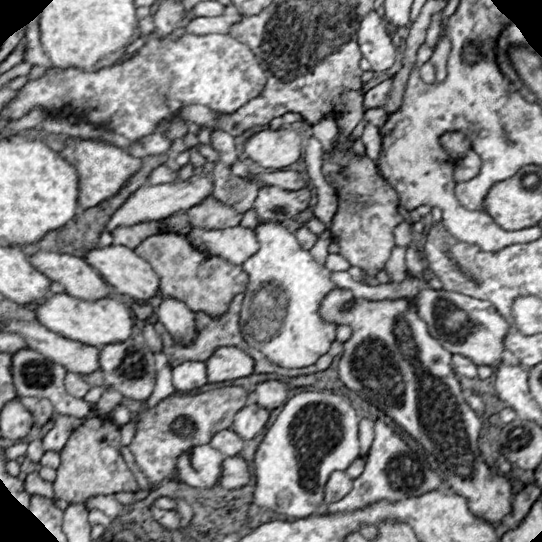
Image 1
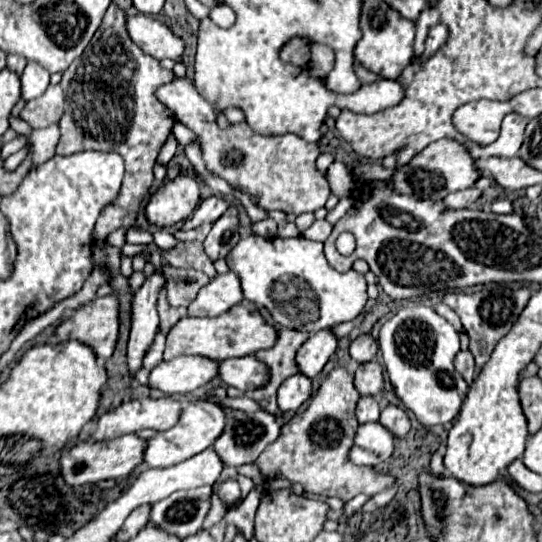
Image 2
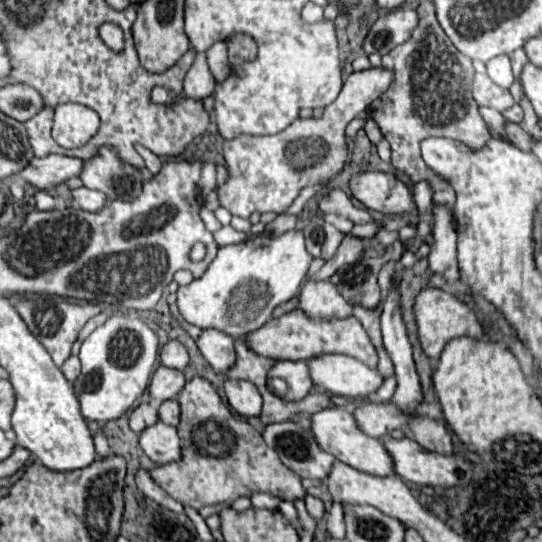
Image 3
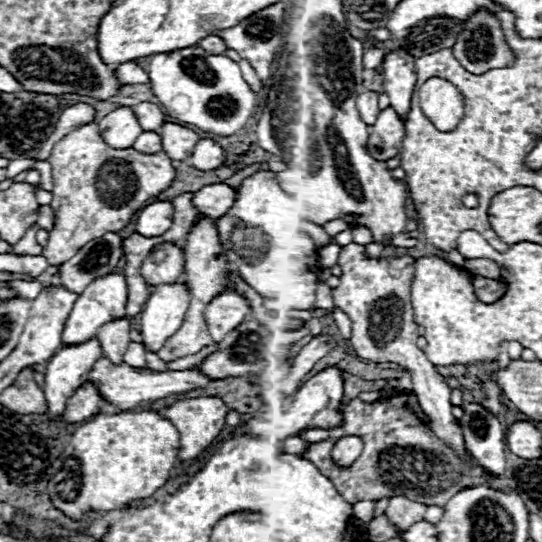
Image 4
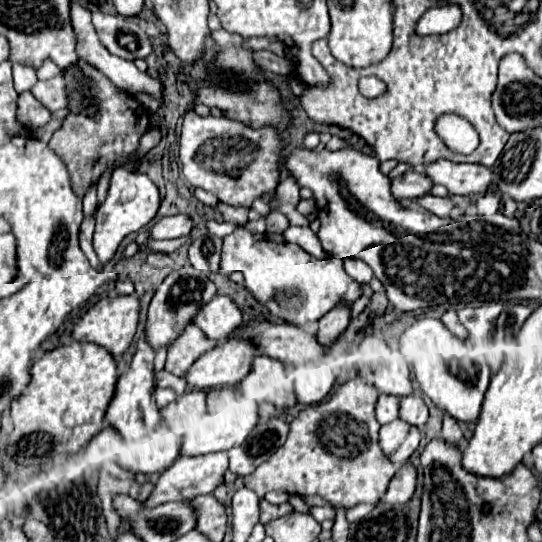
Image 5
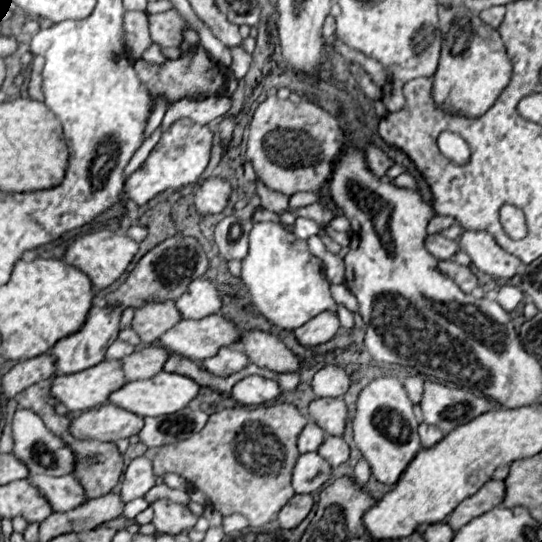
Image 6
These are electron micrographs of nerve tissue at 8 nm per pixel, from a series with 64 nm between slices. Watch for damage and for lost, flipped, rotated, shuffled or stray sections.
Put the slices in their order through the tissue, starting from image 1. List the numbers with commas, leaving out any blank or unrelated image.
1, 2, 3, 4, 5, 6

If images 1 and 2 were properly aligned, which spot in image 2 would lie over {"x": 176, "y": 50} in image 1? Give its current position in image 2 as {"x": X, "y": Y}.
{"x": 36, "y": 204}

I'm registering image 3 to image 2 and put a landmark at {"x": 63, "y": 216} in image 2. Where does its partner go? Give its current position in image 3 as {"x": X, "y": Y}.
{"x": 489, "y": 199}

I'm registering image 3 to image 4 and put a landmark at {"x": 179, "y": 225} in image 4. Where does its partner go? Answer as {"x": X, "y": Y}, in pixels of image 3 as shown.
{"x": 243, "y": 369}

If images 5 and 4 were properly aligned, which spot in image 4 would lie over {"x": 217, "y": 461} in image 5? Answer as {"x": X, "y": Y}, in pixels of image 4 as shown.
{"x": 66, "y": 300}

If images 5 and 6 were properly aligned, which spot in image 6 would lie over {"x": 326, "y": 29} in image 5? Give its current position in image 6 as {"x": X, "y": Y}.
{"x": 432, "y": 73}

